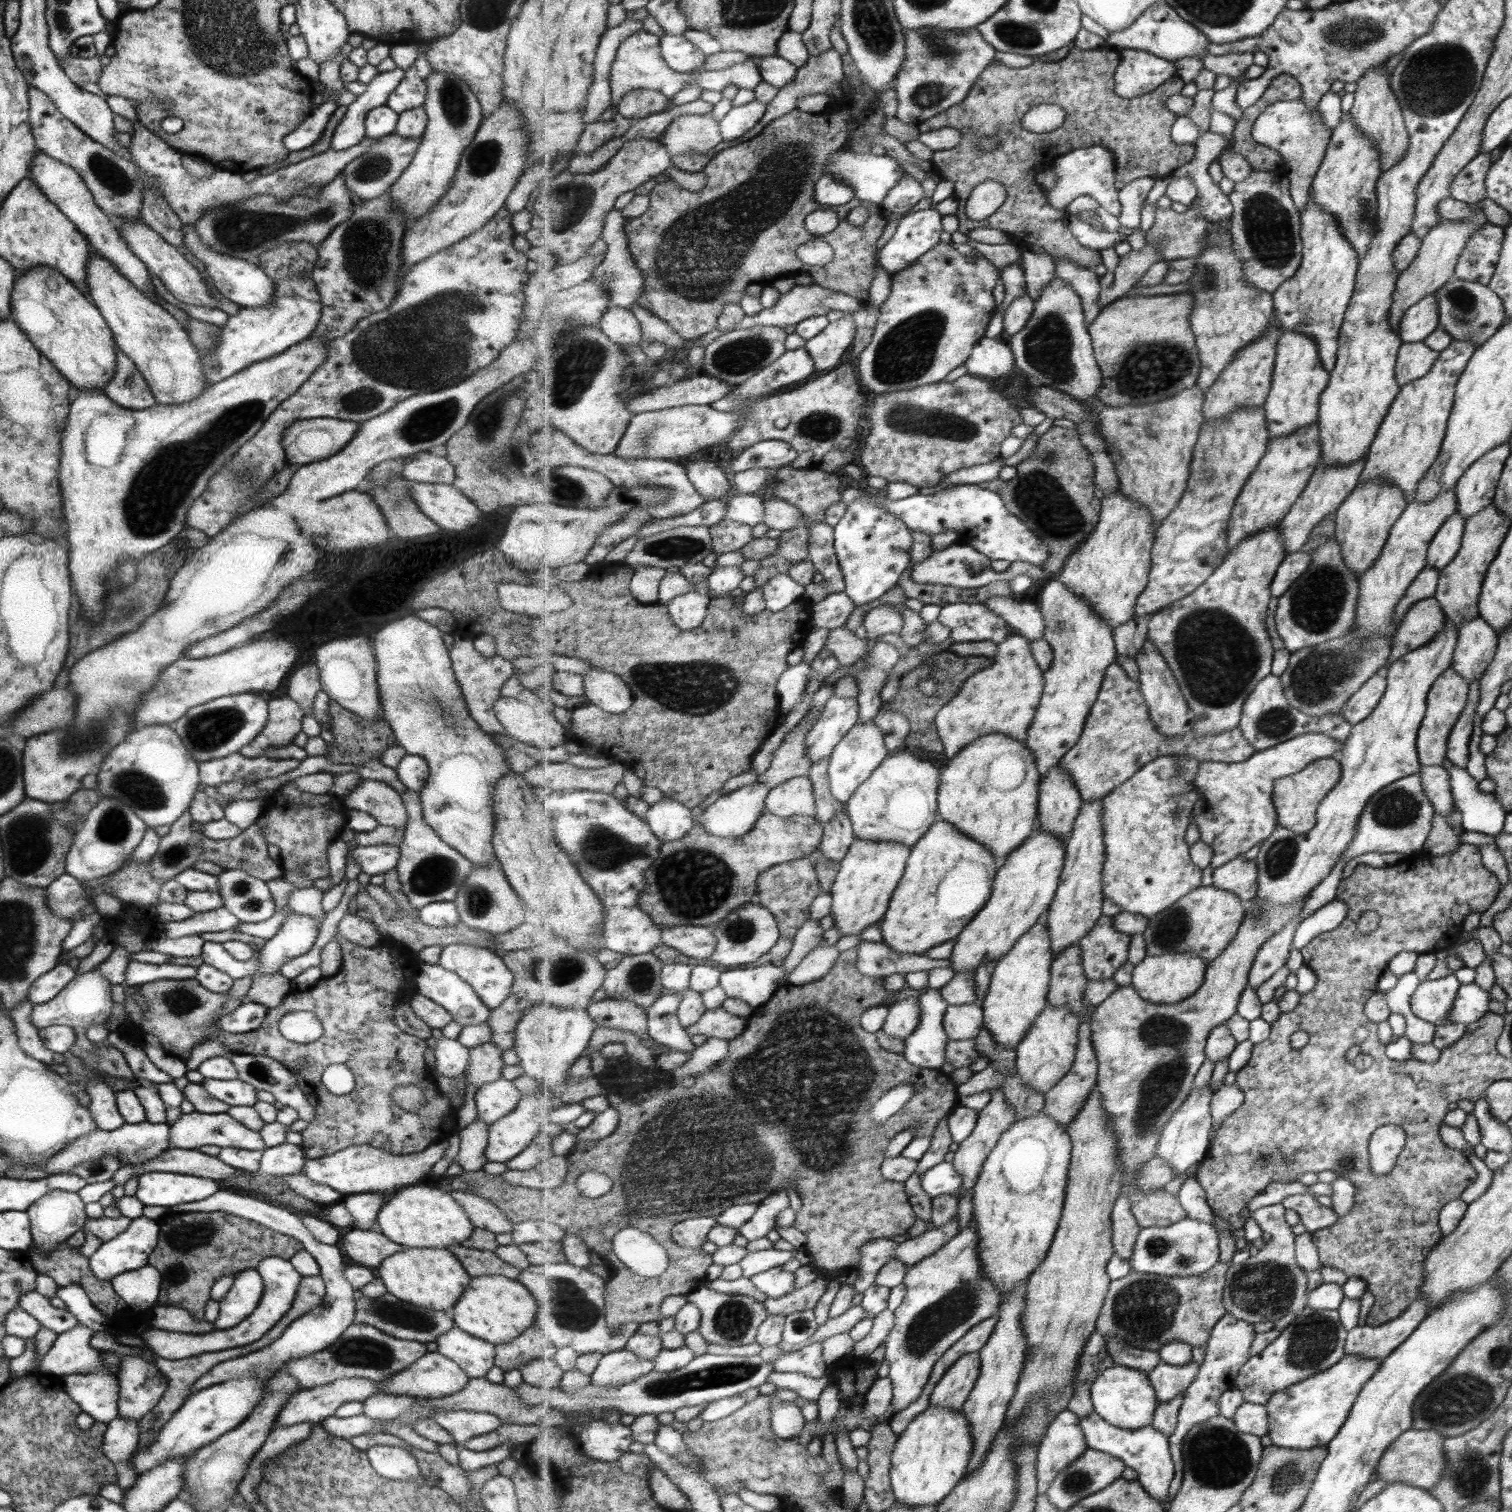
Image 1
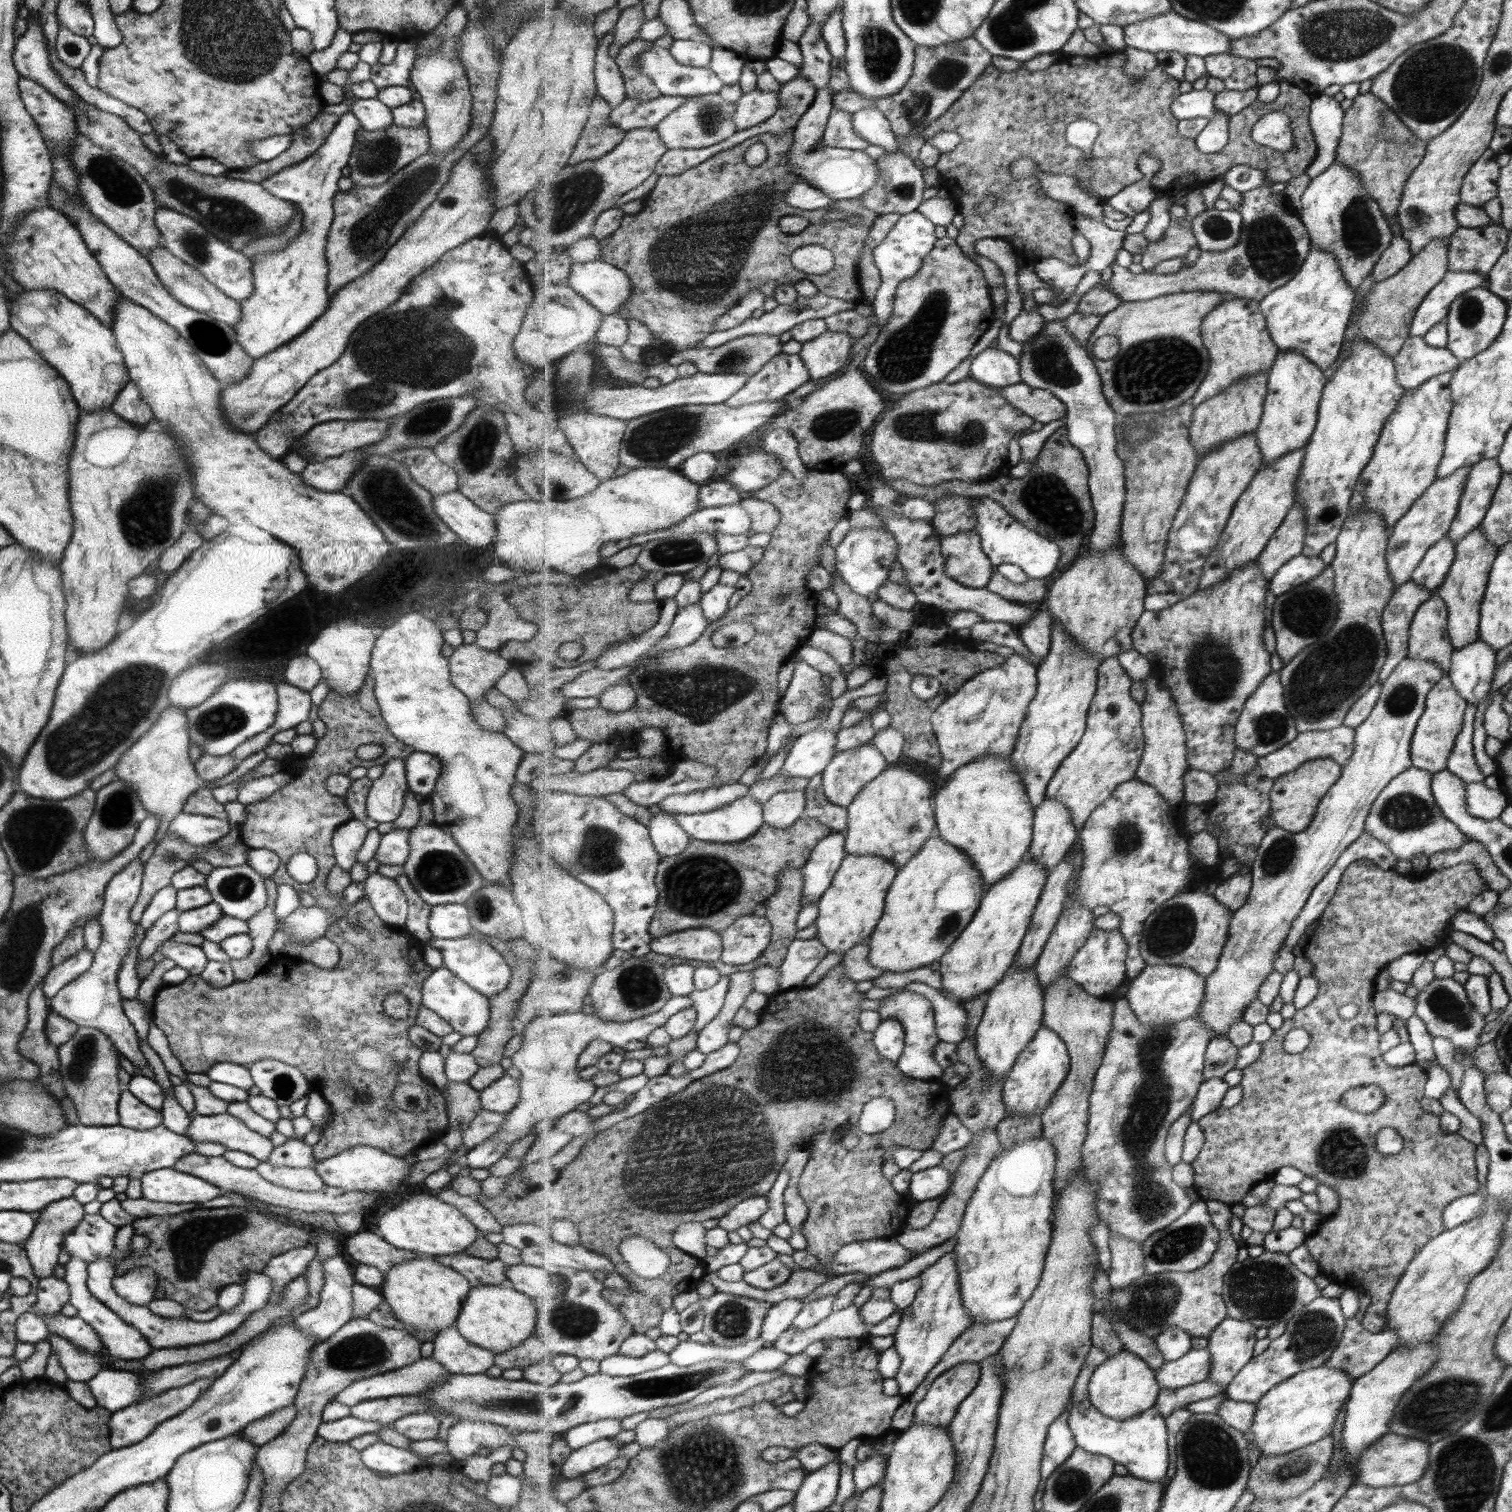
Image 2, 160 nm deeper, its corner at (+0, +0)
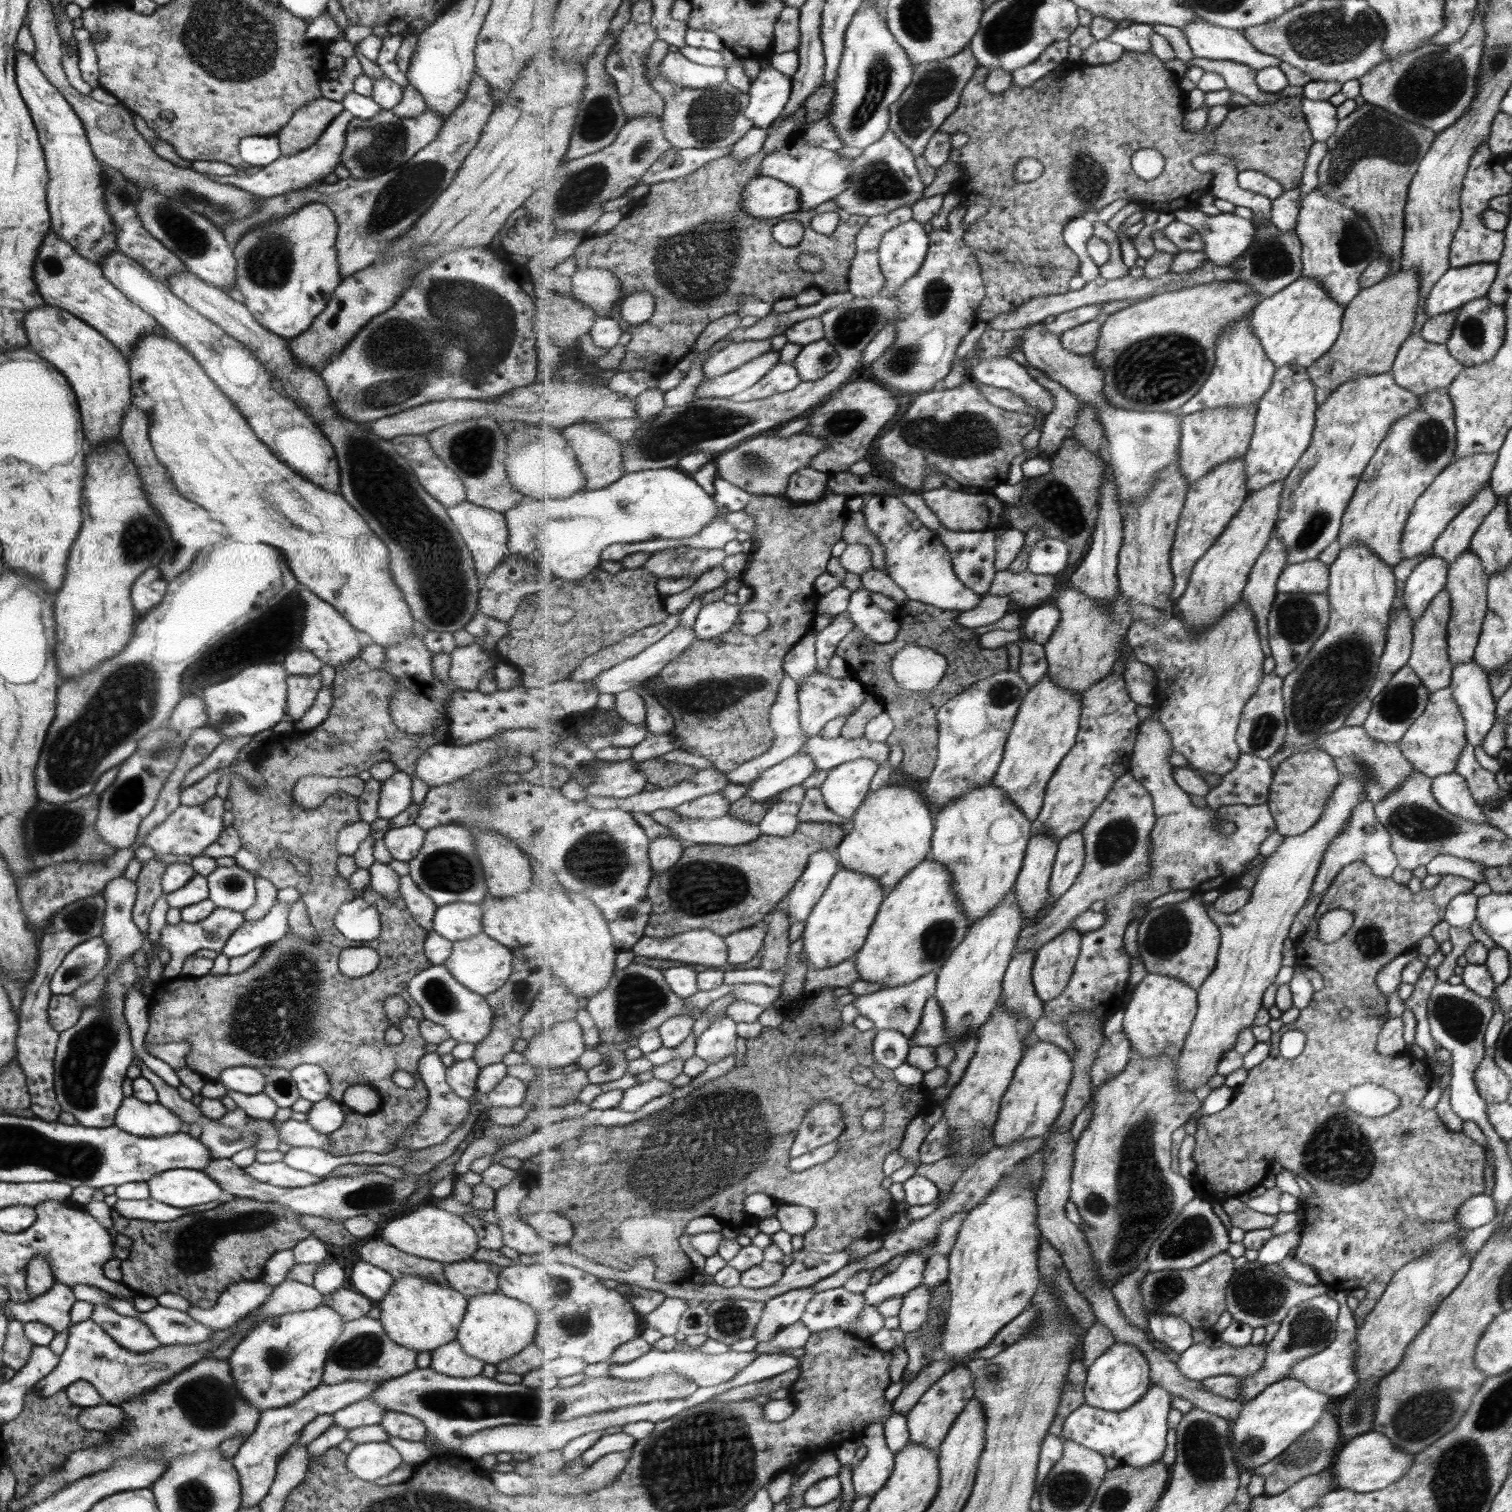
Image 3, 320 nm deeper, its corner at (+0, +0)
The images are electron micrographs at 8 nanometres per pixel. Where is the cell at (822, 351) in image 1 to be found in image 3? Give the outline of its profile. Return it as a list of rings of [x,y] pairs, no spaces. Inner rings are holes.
[[[827,339],[812,342],[801,349],[794,365],[803,383],[817,382],[835,370],[841,362],[838,350]]]

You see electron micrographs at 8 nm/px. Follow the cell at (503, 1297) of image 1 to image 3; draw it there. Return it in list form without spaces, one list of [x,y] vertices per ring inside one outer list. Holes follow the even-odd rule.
[[[499,1292],[478,1294],[466,1299],[466,1309],[455,1340],[467,1356],[484,1364],[497,1365],[532,1343],[536,1331],[536,1314],[524,1302]]]

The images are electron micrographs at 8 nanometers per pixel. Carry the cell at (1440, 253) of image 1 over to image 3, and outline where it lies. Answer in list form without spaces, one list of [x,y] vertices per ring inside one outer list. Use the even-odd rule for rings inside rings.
[[[1396,270],[1379,282],[1361,288],[1358,295],[1343,309],[1341,332],[1331,350],[1308,367],[1310,379],[1317,387],[1318,406],[1323,406],[1339,385],[1358,376],[1390,372],[1395,353],[1410,335],[1415,308],[1419,302],[1419,281],[1415,270]]]

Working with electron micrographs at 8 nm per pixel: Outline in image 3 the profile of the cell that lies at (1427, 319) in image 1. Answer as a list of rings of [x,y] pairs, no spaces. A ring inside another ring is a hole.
[[[1471,263],[1459,268],[1449,267],[1431,287],[1425,299],[1429,317],[1459,310],[1473,299],[1486,297],[1489,285],[1496,275],[1496,263]]]

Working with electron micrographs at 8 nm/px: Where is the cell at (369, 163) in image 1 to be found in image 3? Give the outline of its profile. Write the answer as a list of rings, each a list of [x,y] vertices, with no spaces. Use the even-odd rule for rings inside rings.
[[[425,107],[414,117],[400,117],[391,110],[379,109],[371,118],[352,117],[346,124],[344,145],[339,153],[339,164],[349,171],[350,178],[369,180],[381,176],[385,171],[394,172],[408,162],[415,151],[427,146],[442,125],[439,113]]]

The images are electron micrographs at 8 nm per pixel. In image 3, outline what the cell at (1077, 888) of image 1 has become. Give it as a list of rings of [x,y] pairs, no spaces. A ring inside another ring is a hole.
[[[1069,928],[1038,950],[1034,964],[1034,985],[1045,1004],[1061,996],[1078,961],[1083,932]]]

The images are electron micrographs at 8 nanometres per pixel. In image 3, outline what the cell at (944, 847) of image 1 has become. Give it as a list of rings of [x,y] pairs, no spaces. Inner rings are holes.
[[[929,857],[887,892],[863,948],[853,958],[862,980],[878,982],[885,989],[897,988],[944,966],[971,927],[953,890],[953,875]]]

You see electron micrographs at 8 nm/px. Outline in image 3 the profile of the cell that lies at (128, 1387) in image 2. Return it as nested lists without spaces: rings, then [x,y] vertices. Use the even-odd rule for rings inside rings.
[[[91,1319],[71,1324],[69,1325],[70,1331],[66,1347],[59,1355],[58,1363],[47,1376],[33,1385],[31,1391],[34,1392],[35,1396],[45,1399],[53,1396],[58,1390],[64,1390],[71,1383],[83,1380],[95,1388],[103,1403],[119,1406],[125,1400],[143,1396],[143,1393],[153,1390],[166,1378],[204,1358],[204,1354],[208,1354],[210,1350],[220,1346],[230,1336],[230,1332],[240,1326],[240,1322],[242,1319],[223,1330],[213,1331],[206,1341],[197,1344],[159,1346],[144,1353],[134,1353],[119,1346]]]

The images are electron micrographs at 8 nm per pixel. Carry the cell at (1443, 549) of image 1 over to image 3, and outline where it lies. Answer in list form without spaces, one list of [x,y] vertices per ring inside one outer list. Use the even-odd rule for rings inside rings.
[[[1429,553],[1414,565],[1410,575],[1402,583],[1401,604],[1412,622],[1419,620],[1429,601],[1444,588],[1447,562]]]

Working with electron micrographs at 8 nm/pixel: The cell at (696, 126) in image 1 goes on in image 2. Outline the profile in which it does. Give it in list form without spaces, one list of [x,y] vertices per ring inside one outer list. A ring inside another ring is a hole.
[[[709,93],[691,97],[657,126],[659,136],[668,149],[707,148],[731,138],[737,131],[734,119],[736,104],[727,102],[720,93]]]

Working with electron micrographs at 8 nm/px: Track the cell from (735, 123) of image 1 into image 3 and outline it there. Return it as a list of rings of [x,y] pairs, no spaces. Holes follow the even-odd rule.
[[[773,65],[762,67],[759,76],[752,82],[750,91],[750,103],[745,110],[745,116],[753,121],[755,127],[768,130],[781,117],[783,109],[790,101],[790,96],[794,90],[792,78],[777,70]]]

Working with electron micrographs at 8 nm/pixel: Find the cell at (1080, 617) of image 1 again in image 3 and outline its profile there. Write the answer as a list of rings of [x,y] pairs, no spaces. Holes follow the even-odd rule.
[[[1047,674],[1043,681],[1031,687],[1019,710],[994,782],[1032,821],[1042,812],[1051,778],[1078,741],[1083,697],[1083,692],[1065,689]]]

